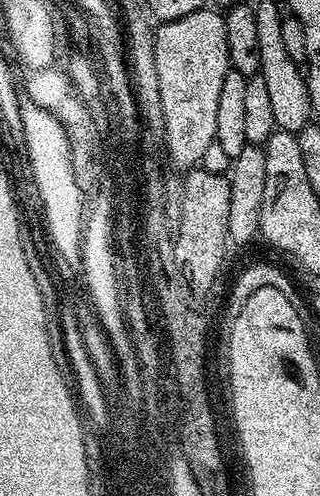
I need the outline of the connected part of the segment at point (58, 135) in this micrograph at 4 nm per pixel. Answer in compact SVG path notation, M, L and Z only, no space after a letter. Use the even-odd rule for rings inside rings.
M19 89L20 120L24 122L24 138L20 141L26 147L26 158L30 161L30 174L34 177L34 186L38 189L38 198L42 201L42 210L46 213L46 230L50 233L50 242L58 249L62 258L81 257L80 233L76 222L81 210L78 189L80 184L74 175L73 160L70 158L70 146L65 128L59 119L44 107L36 104L25 89Z

